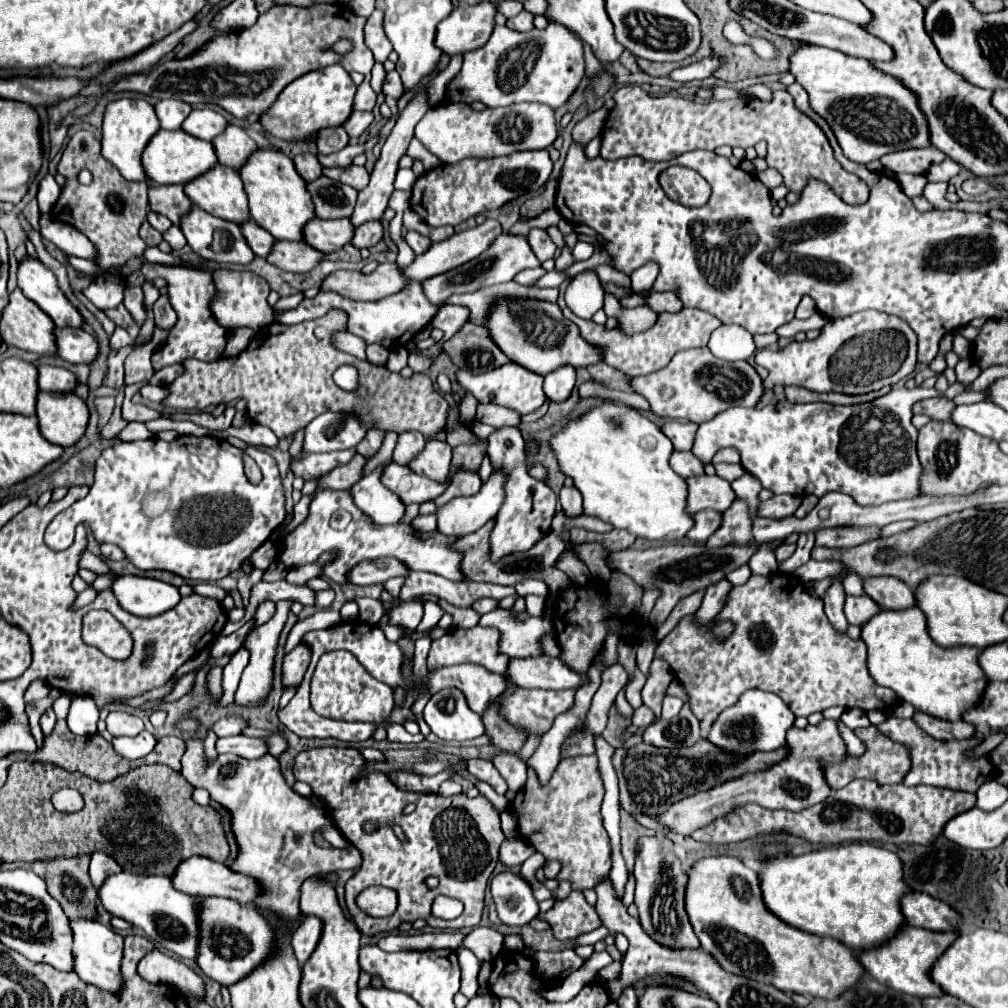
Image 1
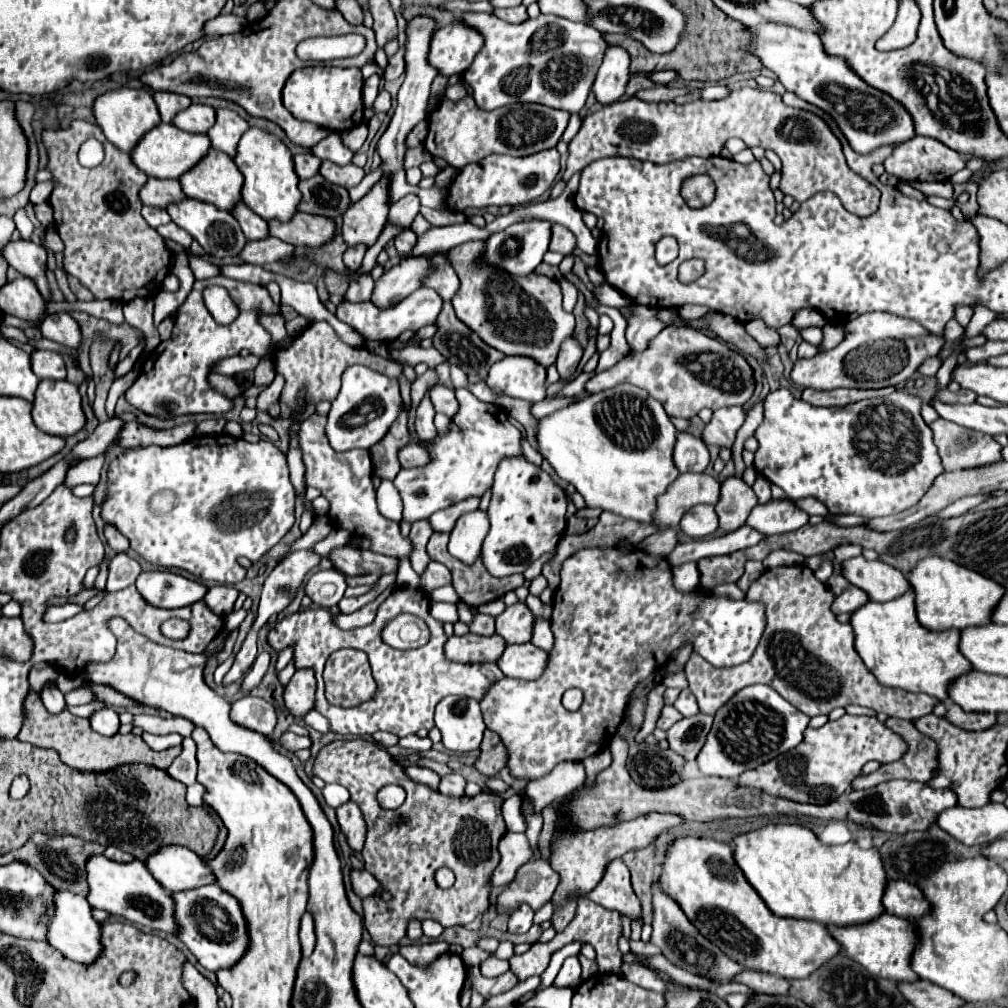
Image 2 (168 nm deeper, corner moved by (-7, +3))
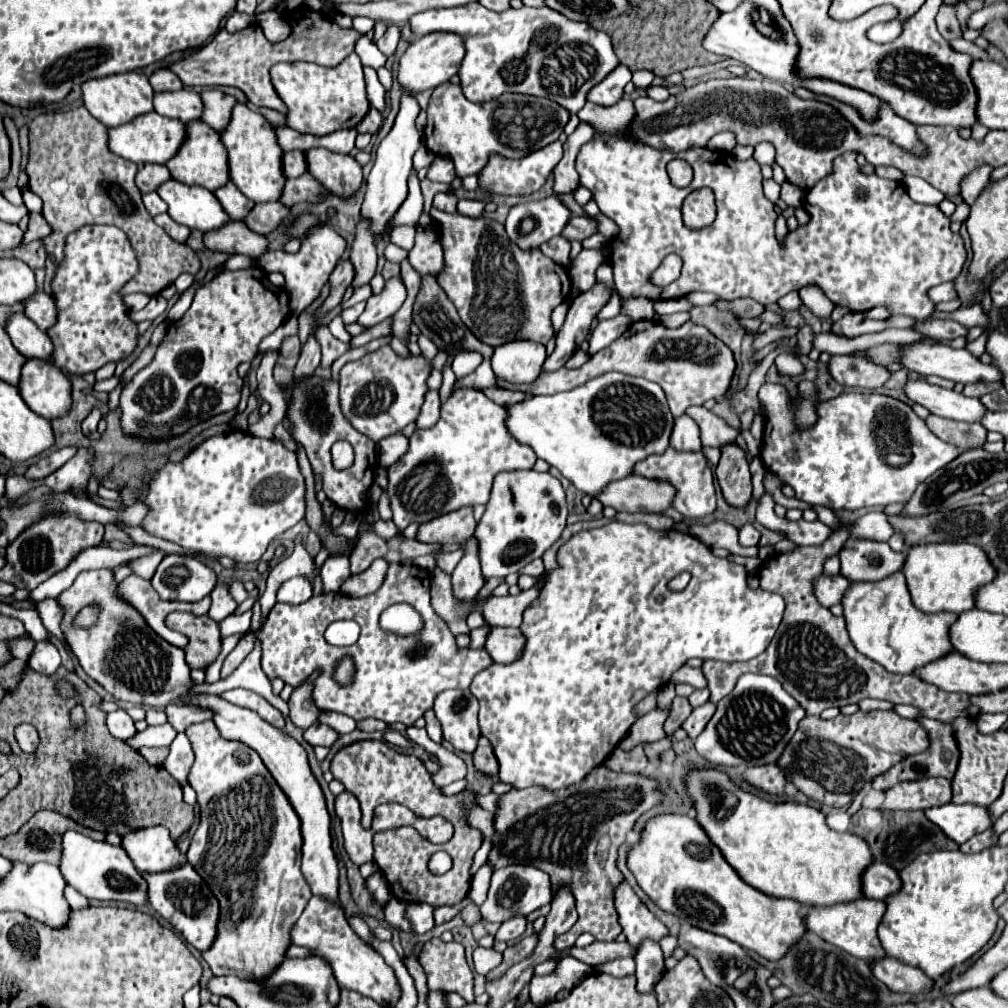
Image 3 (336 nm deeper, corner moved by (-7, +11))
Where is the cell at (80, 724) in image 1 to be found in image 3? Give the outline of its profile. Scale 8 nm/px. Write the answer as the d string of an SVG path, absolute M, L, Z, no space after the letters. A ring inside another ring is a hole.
M121 709L107 715L107 727L109 727L109 733L121 741L127 741L129 737L133 737L137 733L133 719Z

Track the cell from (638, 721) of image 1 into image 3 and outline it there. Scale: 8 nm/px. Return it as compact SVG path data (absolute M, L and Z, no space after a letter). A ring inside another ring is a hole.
M675 697L673 705L671 705L671 715L665 721L665 733L669 737L673 737L673 733L683 725L683 721L691 715L691 711L693 711L693 707L687 697Z

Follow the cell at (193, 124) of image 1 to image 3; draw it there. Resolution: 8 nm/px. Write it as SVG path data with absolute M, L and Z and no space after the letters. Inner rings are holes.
M173 91L173 93L155 93L153 107L159 115L179 119L181 123L189 123L201 117L201 97L195 91Z

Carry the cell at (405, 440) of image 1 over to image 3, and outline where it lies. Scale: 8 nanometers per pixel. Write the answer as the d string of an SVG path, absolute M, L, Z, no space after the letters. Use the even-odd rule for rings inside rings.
M429 391L427 397L425 397L425 403L421 407L421 413L415 421L419 429L429 429L439 421L439 405L441 405L439 391Z

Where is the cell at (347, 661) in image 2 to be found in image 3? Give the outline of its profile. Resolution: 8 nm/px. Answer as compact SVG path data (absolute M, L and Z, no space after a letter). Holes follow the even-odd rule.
M341 661L341 665L337 665L337 681L341 681L341 685L345 685L345 681L349 681L349 677L353 677L353 661Z

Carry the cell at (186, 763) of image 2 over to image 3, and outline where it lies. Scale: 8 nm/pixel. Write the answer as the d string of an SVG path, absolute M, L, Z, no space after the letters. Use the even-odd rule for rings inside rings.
M179 733L175 737L175 741L169 747L169 755L167 761L161 765L169 775L173 775L181 785L187 783L187 769L189 765L193 765L193 751L189 745L189 739Z

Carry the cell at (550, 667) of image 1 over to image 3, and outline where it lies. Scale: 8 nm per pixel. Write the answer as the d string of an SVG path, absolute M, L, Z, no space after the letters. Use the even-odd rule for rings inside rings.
M489 627L485 651L495 663L509 663L521 655L525 639L519 629L513 627Z

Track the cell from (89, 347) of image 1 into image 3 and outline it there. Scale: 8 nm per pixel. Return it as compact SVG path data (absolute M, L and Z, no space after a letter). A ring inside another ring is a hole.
M37 291L33 297L25 299L23 307L25 307L25 315L43 331L49 329L49 325L53 325L55 317L57 317L55 315L57 309L53 307L53 297L43 291Z

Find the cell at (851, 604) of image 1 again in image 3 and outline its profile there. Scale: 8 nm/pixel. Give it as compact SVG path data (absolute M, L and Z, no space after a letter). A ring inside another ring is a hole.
M819 575L813 579L813 591L817 601L821 601L823 607L831 607L841 601L845 589L851 585L851 581L845 581L841 575Z

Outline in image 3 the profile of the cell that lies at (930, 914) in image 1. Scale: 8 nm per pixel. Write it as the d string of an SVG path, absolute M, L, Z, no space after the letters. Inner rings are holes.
M873 861L861 877L861 891L867 899L885 899L889 893L899 889L897 871L885 863Z

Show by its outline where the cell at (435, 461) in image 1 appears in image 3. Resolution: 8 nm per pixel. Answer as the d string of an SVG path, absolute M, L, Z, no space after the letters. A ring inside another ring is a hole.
M401 433L383 437L381 441L377 441L377 447L375 447L377 463L379 463L381 467L389 467L389 465L393 465L393 461L397 461L401 455L405 455L407 443L409 443L409 439L403 437Z

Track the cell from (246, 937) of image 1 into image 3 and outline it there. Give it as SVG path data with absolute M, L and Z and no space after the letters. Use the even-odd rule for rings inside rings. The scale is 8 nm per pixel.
M179 865L175 869L169 869L165 873L143 873L143 879L147 881L147 901L149 905L165 917L187 943L191 943L195 949L205 951L209 949L209 943L213 943L213 933L217 933L217 917L219 917L219 905L213 897L211 889L201 881L197 871L191 869L191 865Z

